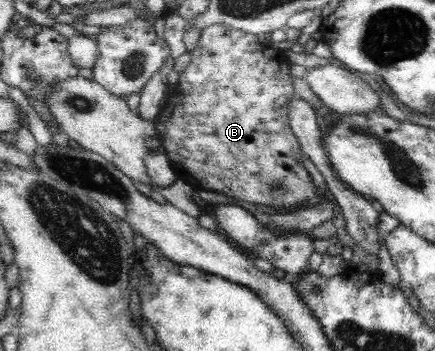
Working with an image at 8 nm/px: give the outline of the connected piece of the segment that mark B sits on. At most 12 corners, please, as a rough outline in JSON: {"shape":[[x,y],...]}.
{"shape":[[213,24],[155,120],[196,191],[320,203],[284,50]]}

